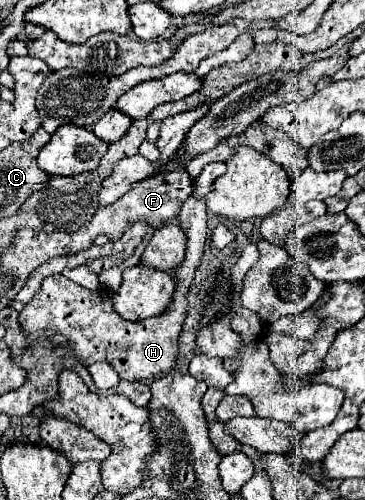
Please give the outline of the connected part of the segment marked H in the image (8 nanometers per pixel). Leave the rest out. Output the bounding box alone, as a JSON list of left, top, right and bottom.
[19,196,207,382]

